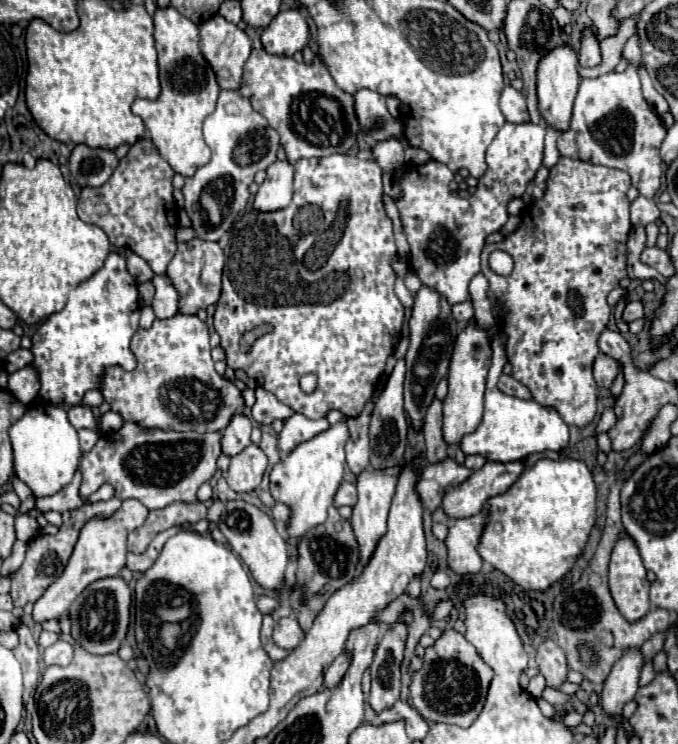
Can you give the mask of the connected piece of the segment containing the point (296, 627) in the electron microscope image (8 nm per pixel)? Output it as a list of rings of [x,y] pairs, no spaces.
[[[280,618],[280,620],[276,622],[274,642],[276,642],[280,648],[294,650],[302,638],[304,638],[304,632],[302,632],[300,624],[298,624],[294,618]]]

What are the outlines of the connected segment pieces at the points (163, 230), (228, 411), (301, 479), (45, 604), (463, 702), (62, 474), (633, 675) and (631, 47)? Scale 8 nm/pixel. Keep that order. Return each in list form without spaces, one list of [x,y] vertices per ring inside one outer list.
[[[150,138],[136,142],[120,160],[112,178],[98,188],[84,188],[78,200],[78,216],[94,226],[100,226],[114,248],[130,246],[142,256],[154,274],[166,274],[166,266],[176,252],[174,232],[178,226],[176,204],[172,196],[174,170],[158,154]]]
[[[174,314],[166,320],[154,320],[154,324],[144,330],[140,328],[132,340],[130,350],[136,356],[136,368],[126,372],[120,366],[104,368],[100,392],[104,400],[110,404],[110,410],[120,414],[124,422],[134,422],[142,428],[158,428],[170,430],[170,412],[160,402],[160,388],[168,382],[176,382],[178,378],[200,380],[206,388],[210,386],[210,398],[206,398],[206,406],[216,406],[216,416],[202,422],[182,422],[172,414],[172,430],[176,432],[218,432],[228,426],[232,414],[236,414],[244,406],[244,398],[240,390],[220,376],[214,370],[214,360],[210,358],[210,342],[208,342],[208,324],[200,320],[196,314]]]
[[[346,422],[330,426],[326,432],[320,432],[308,442],[298,444],[290,454],[284,454],[282,460],[270,472],[270,492],[276,502],[282,502],[290,508],[288,518],[288,544],[296,546],[304,534],[326,522],[328,508],[332,506],[334,494],[344,476],[344,444],[348,440]]]
[[[124,500],[122,506],[106,518],[92,518],[84,524],[84,528],[80,530],[80,538],[74,546],[74,552],[62,572],[62,576],[52,582],[52,586],[48,586],[48,590],[36,600],[34,604],[34,620],[36,622],[44,622],[50,618],[58,618],[60,614],[68,612],[68,606],[76,600],[76,596],[92,582],[100,580],[100,578],[108,578],[108,576],[118,576],[120,570],[126,566],[126,536],[130,530],[136,530],[138,526],[144,524],[148,516],[148,508],[138,502],[138,500]]]
[[[442,630],[434,646],[426,648],[422,668],[412,676],[412,706],[428,722],[444,722],[468,728],[482,712],[486,692],[492,680],[492,668],[476,654],[476,648],[456,630]]]
[[[30,406],[26,414],[12,426],[10,440],[14,448],[14,472],[32,488],[36,498],[52,496],[72,482],[82,452],[78,444],[78,432],[68,422],[64,408]]]
[[[628,650],[620,662],[612,668],[610,676],[604,682],[604,690],[600,694],[600,704],[606,716],[622,714],[626,702],[634,700],[638,692],[638,678],[642,668],[642,654],[640,650]]]
[[[634,32],[626,44],[626,56],[630,62],[638,62],[642,56],[640,56],[640,46],[638,46],[638,34]]]

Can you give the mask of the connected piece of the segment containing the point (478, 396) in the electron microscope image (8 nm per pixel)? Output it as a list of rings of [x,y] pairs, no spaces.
[[[468,324],[456,338],[448,370],[448,396],[444,400],[444,438],[448,444],[458,444],[464,434],[470,434],[478,428],[482,420],[484,388],[490,362],[490,336],[484,330],[480,330],[478,324]]]

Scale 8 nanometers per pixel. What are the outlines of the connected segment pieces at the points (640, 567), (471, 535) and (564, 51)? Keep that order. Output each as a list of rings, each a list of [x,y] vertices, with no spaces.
[[[622,536],[610,560],[610,592],[620,614],[628,622],[636,622],[648,614],[648,590],[650,582],[640,552],[628,536]]]
[[[480,512],[472,518],[452,520],[450,532],[446,538],[448,548],[448,568],[460,576],[478,574],[482,570],[482,558],[476,550],[480,534],[486,524],[486,512]]]
[[[560,46],[552,50],[552,54],[546,54],[540,60],[540,70],[538,70],[538,108],[540,116],[544,118],[546,126],[566,132],[570,126],[570,116],[572,116],[572,102],[576,96],[580,84],[578,76],[578,58],[576,52],[570,46]]]

